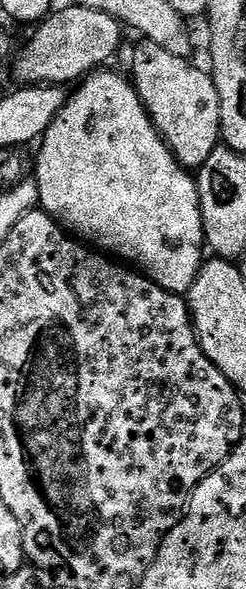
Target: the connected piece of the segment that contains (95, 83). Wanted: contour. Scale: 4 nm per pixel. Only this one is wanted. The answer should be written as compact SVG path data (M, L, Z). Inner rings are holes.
M103 68L82 79L77 86L79 91L68 97L61 112L53 120L53 124L44 132L41 145L38 147L38 149L40 148L39 163L36 164L35 174L33 174L33 181L39 186L39 206L46 210L60 226L66 228L72 235L78 236L84 243L130 264L136 271L142 272L151 281L156 282L162 290L183 296L190 290L193 280L197 280L199 269L205 261L205 239L201 204L199 203L199 188L196 179L184 167L180 166L171 149L163 141L163 137L155 129L155 125L151 123L151 118L143 107L143 101L140 100L134 85L126 77L124 78L119 74L114 74L111 68Z

